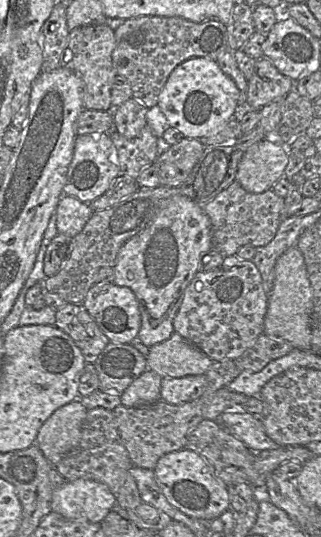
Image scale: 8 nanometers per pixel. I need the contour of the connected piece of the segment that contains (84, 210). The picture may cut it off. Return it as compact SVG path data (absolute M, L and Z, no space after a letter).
M62 195L55 213L58 233L74 237L84 228L93 209L90 203L82 202L76 197Z

